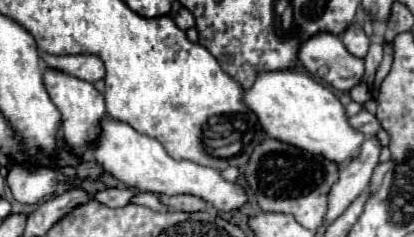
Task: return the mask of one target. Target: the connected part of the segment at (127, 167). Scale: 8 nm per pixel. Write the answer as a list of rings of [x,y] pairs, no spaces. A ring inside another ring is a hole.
[[[107,117],[103,121],[103,135],[93,149],[97,163],[111,173],[115,179],[133,187],[137,191],[149,191],[155,195],[195,195],[207,203],[211,203],[219,211],[237,211],[249,201],[249,189],[241,183],[227,181],[221,171],[193,163],[193,161],[175,161],[163,145],[147,135],[137,133],[131,125],[115,121]]]

